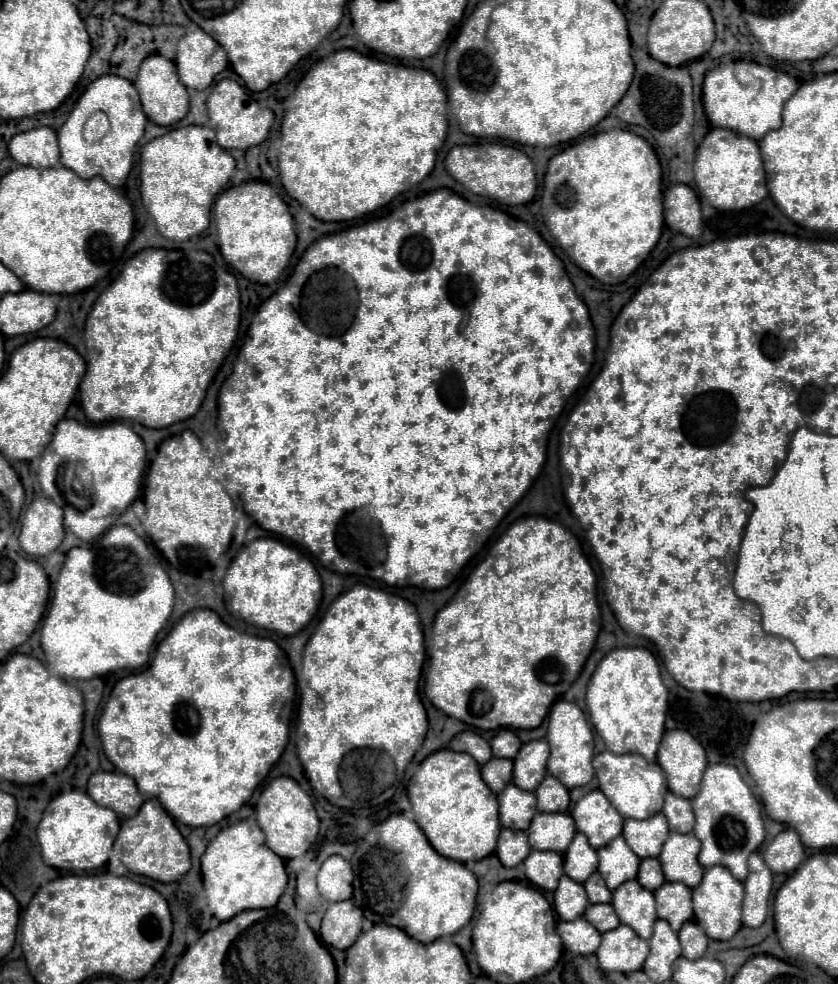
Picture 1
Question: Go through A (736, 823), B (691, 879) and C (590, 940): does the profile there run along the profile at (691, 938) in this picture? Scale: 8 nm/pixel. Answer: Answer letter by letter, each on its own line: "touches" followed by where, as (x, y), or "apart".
A: apart
B: apart
C: apart

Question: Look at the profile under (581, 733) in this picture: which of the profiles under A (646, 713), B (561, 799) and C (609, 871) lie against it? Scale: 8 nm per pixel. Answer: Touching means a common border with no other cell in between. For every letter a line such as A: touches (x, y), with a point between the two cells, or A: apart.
A: touches (589, 720)
B: touches (559, 780)
C: apart

